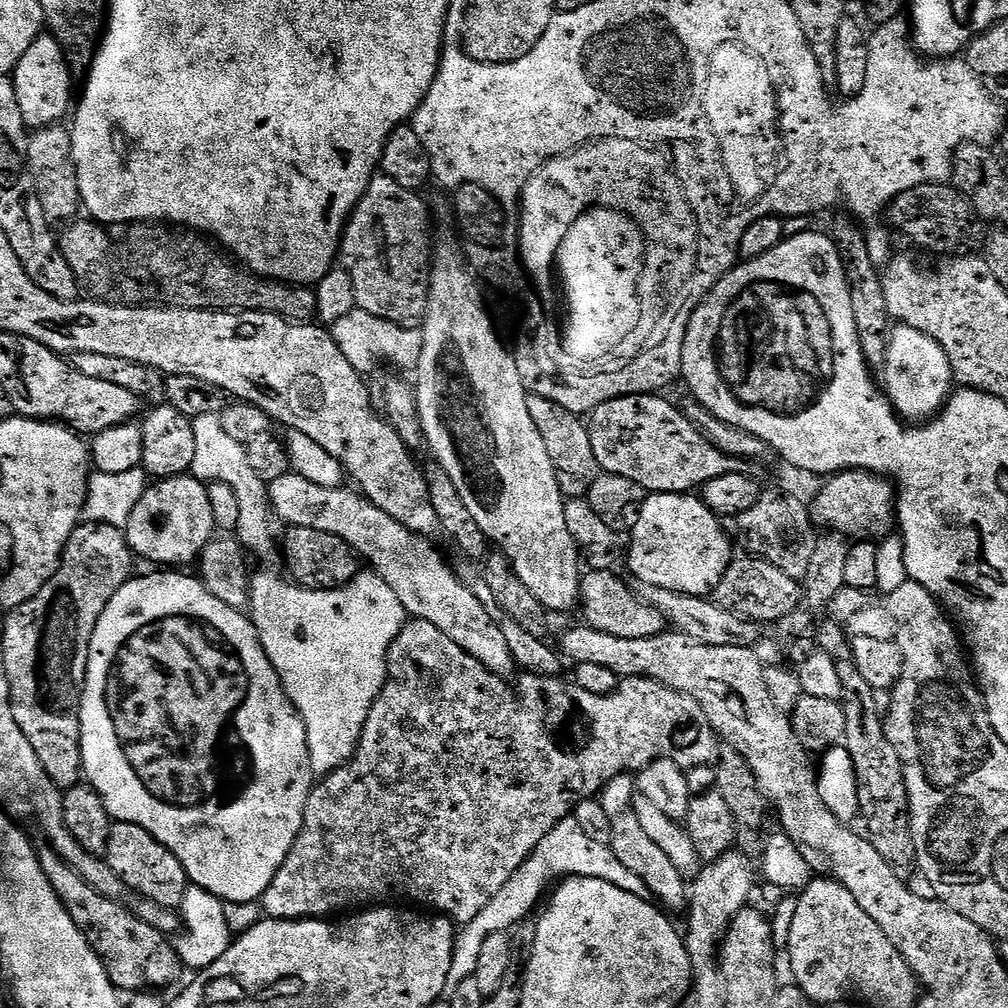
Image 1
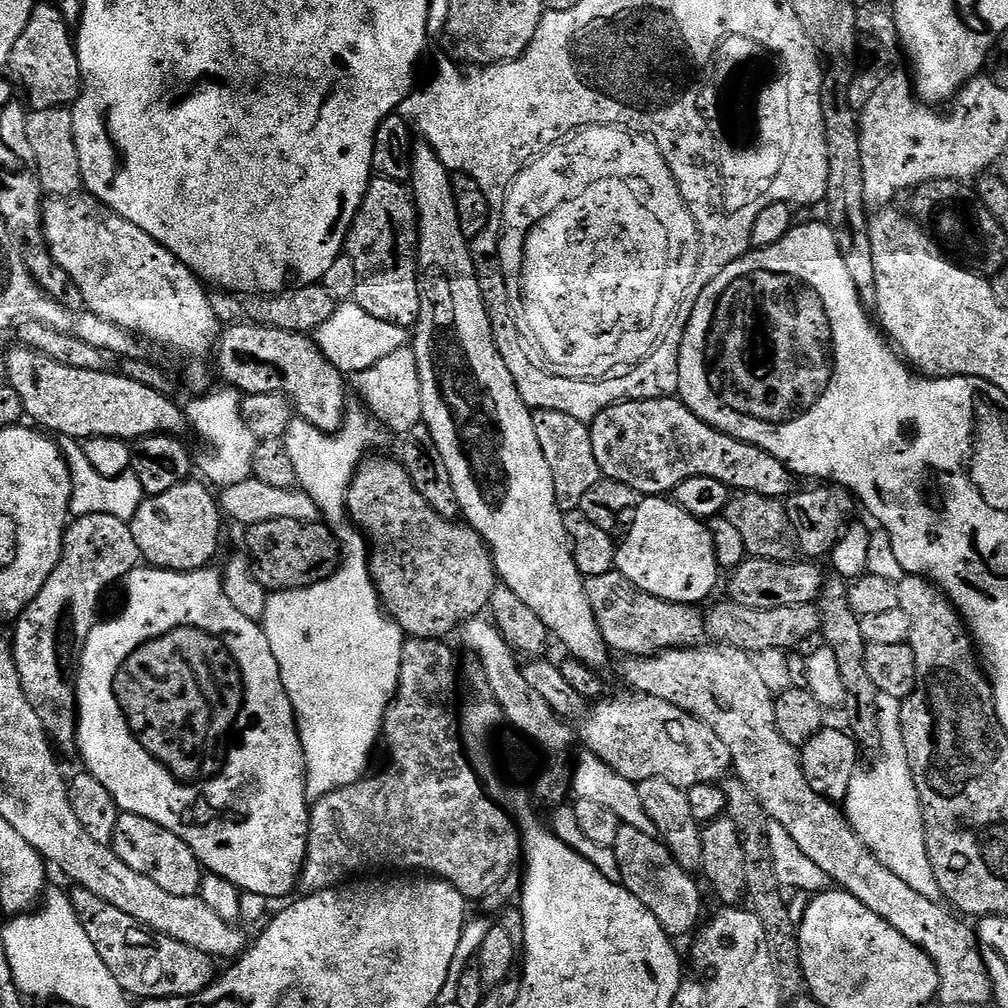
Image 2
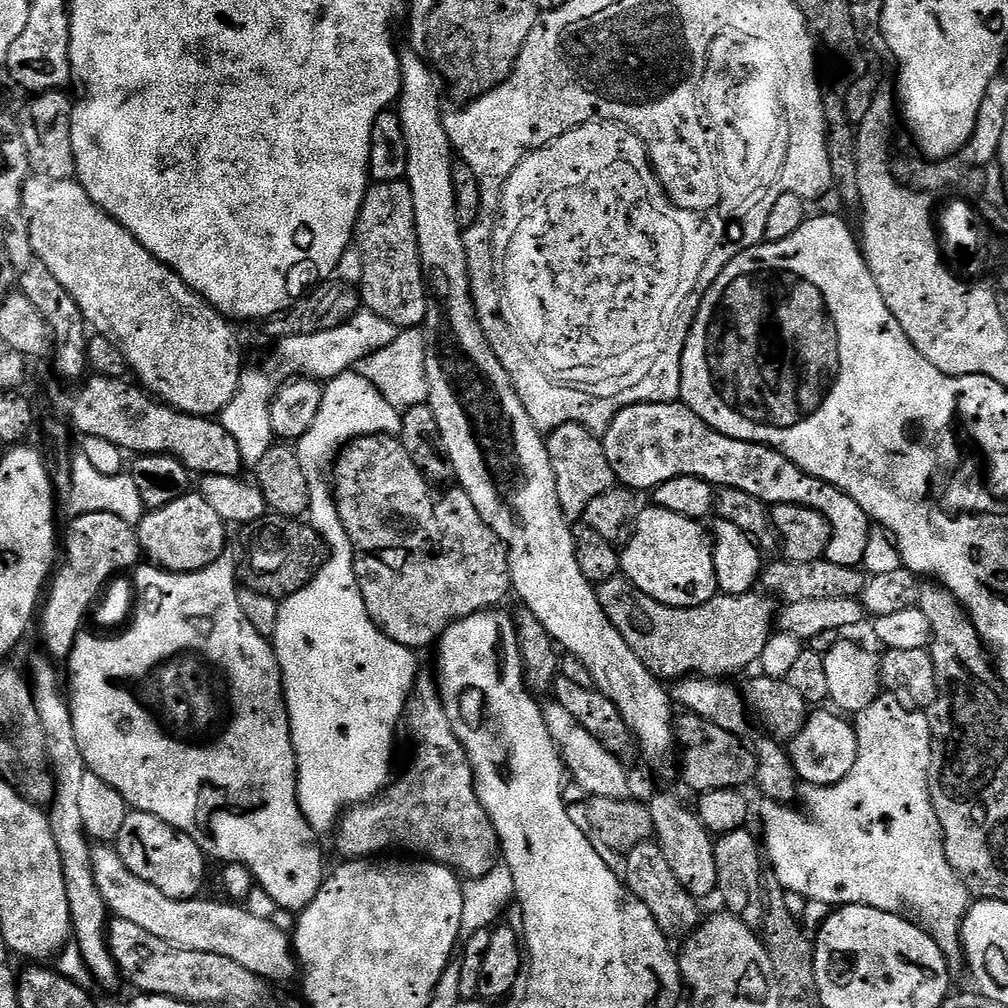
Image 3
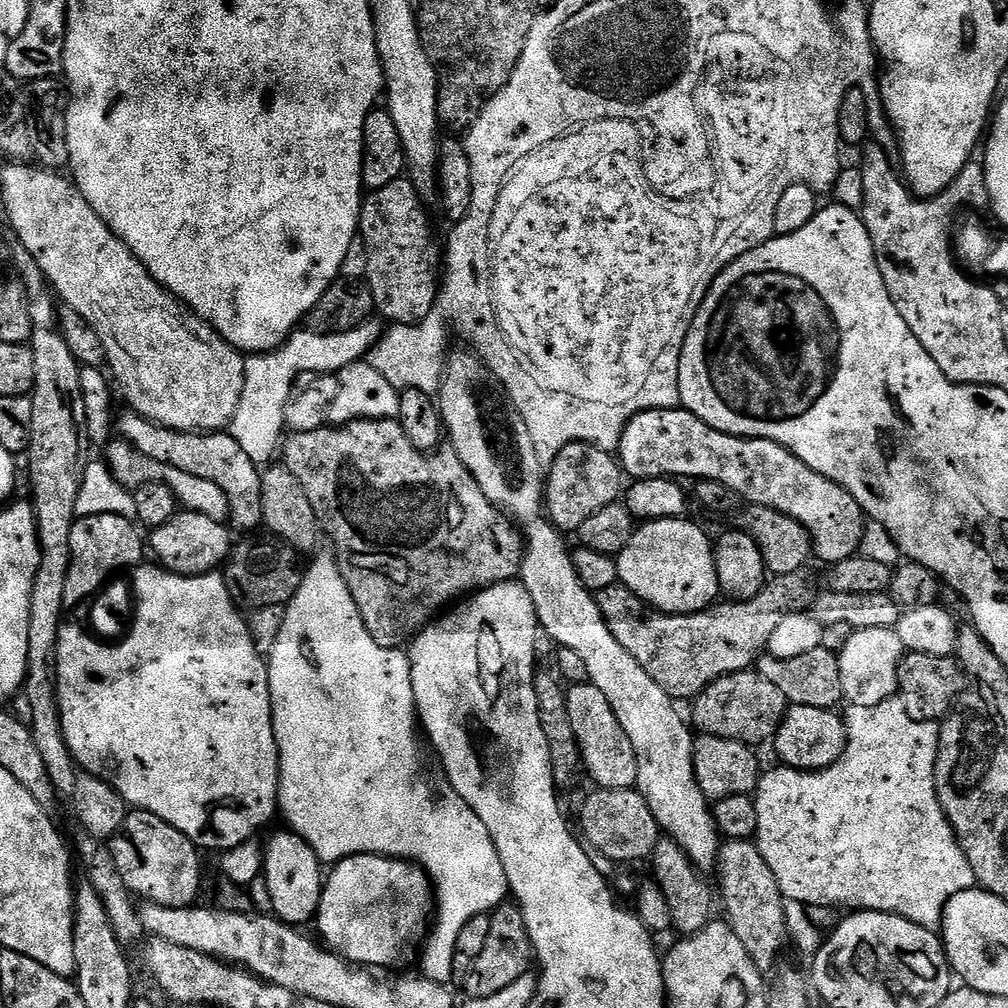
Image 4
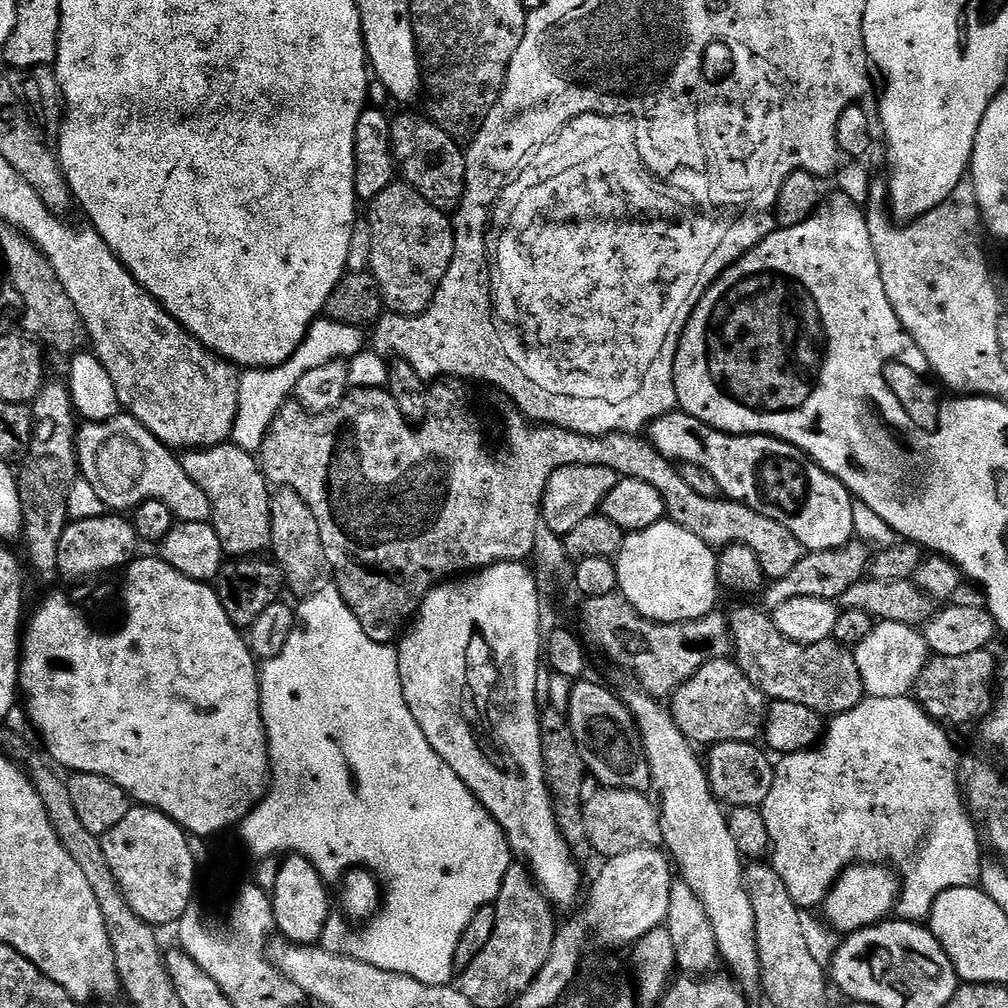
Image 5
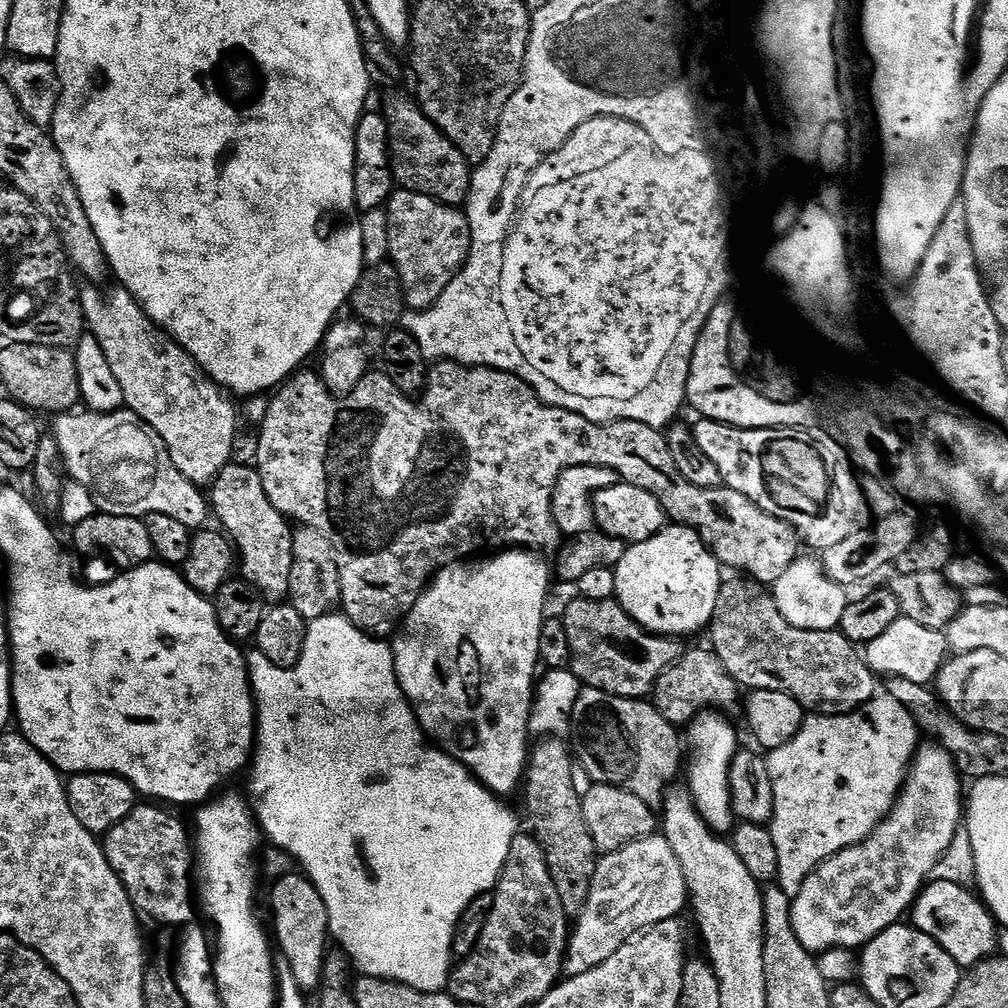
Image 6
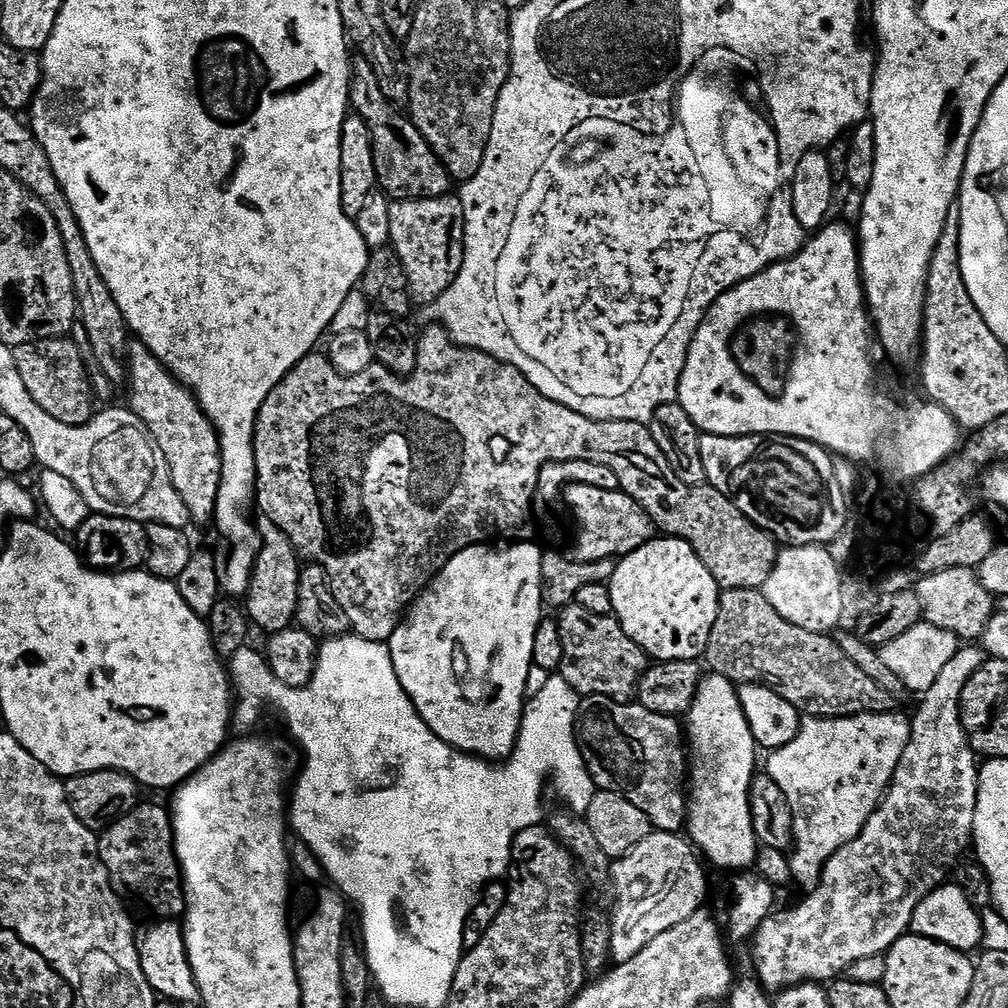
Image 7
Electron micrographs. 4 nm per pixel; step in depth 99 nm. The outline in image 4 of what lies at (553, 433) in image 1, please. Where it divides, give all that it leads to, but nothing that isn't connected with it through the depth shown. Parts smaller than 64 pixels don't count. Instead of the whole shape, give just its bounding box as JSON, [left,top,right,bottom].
[546,444,626,533]

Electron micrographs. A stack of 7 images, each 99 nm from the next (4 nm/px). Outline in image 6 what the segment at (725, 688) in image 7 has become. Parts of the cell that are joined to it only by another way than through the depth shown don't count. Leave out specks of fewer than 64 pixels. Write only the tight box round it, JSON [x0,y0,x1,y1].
[686,714,738,834]

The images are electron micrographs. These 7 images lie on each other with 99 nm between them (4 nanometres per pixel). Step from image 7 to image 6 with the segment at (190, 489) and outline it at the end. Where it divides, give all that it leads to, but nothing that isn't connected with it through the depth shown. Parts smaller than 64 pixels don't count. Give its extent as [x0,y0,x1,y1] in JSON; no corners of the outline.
[80,286,238,486]

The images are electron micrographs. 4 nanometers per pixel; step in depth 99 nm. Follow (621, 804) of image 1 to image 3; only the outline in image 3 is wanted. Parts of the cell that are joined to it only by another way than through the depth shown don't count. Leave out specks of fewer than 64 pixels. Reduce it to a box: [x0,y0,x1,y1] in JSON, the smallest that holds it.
[623,842,702,938]

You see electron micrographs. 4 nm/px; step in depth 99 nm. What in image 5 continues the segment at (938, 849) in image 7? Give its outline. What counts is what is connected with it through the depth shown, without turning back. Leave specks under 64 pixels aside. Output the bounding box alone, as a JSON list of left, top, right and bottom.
[822,864,902,934]

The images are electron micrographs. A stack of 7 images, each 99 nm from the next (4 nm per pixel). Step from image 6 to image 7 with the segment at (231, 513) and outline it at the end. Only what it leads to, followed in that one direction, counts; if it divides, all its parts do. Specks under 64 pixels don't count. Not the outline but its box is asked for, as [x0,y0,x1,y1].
[246,518,302,634]

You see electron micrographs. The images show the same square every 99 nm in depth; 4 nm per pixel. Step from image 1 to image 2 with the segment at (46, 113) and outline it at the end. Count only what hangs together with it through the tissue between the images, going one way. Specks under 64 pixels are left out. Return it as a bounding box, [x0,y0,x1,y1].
[10,2,80,109]

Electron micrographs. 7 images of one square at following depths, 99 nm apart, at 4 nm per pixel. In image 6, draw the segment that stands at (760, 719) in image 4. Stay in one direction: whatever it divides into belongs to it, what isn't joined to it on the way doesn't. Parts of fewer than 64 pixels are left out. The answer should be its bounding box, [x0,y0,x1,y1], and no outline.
[654,647,742,726]

